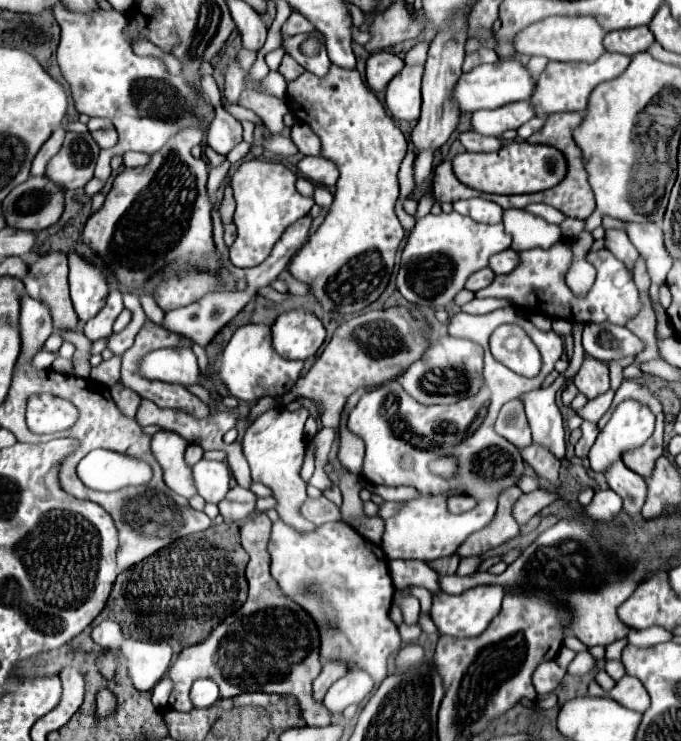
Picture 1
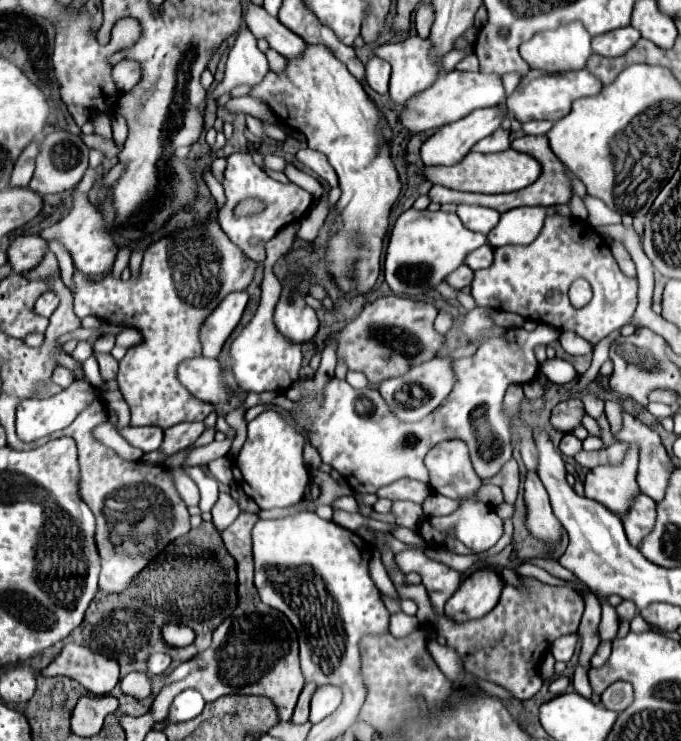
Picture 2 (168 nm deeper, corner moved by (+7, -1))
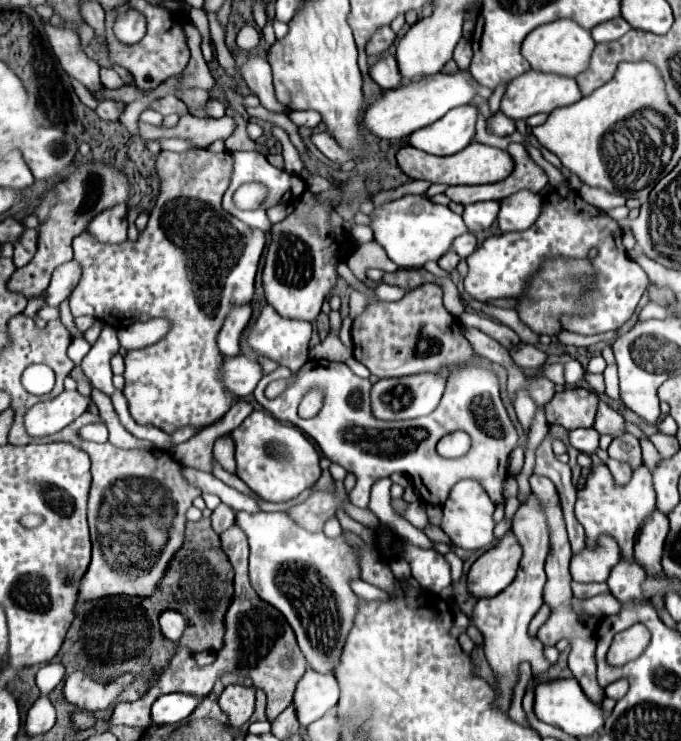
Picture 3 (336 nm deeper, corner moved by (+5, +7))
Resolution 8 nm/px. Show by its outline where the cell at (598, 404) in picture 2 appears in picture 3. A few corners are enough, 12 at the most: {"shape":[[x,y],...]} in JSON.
{"shape":[[600,400],[594,430],[618,438],[624,418]]}

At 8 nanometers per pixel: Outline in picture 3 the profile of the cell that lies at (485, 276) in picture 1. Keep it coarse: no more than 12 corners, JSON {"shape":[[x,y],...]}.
{"shape":[[454,250],[442,256],[438,266],[446,272],[456,270],[460,256]]}

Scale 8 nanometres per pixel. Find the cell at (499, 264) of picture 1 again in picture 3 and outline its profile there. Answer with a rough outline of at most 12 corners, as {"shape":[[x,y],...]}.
{"shape":[[474,234],[458,236],[454,240],[454,252],[468,258],[478,240]]}

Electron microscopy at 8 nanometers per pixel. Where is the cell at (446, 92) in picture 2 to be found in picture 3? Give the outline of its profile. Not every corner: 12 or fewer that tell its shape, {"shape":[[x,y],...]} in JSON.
{"shape":[[432,74],[366,108],[366,130],[408,136],[470,104],[474,78]]}

